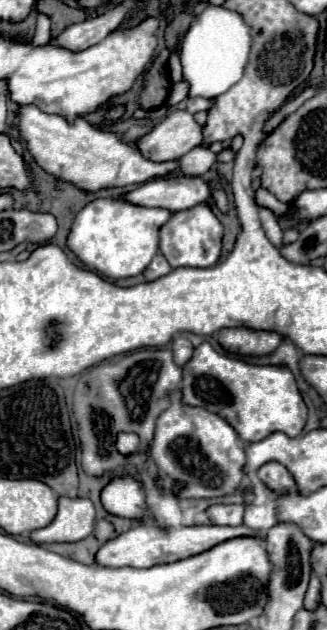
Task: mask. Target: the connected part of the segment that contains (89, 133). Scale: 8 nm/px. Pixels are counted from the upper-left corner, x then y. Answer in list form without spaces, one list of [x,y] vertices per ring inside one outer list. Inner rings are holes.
[[[18,106],[18,130],[38,166],[42,166],[54,178],[74,184],[82,192],[144,184],[148,180],[162,178],[180,170],[178,160],[152,162],[140,154],[136,144],[124,142],[114,132],[100,130],[84,118],[68,124],[62,116],[44,114],[36,106]]]

